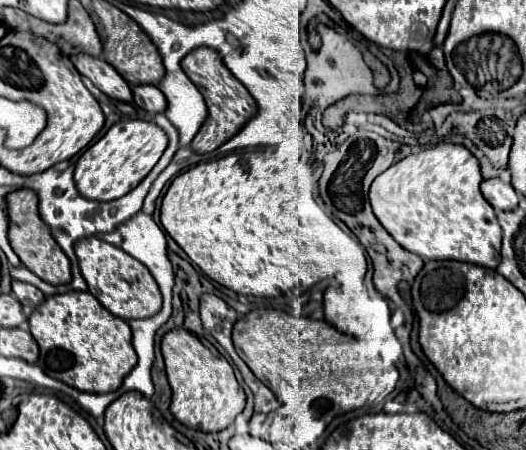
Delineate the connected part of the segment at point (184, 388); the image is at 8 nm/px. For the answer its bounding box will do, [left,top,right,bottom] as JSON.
[160,329,246,431]

